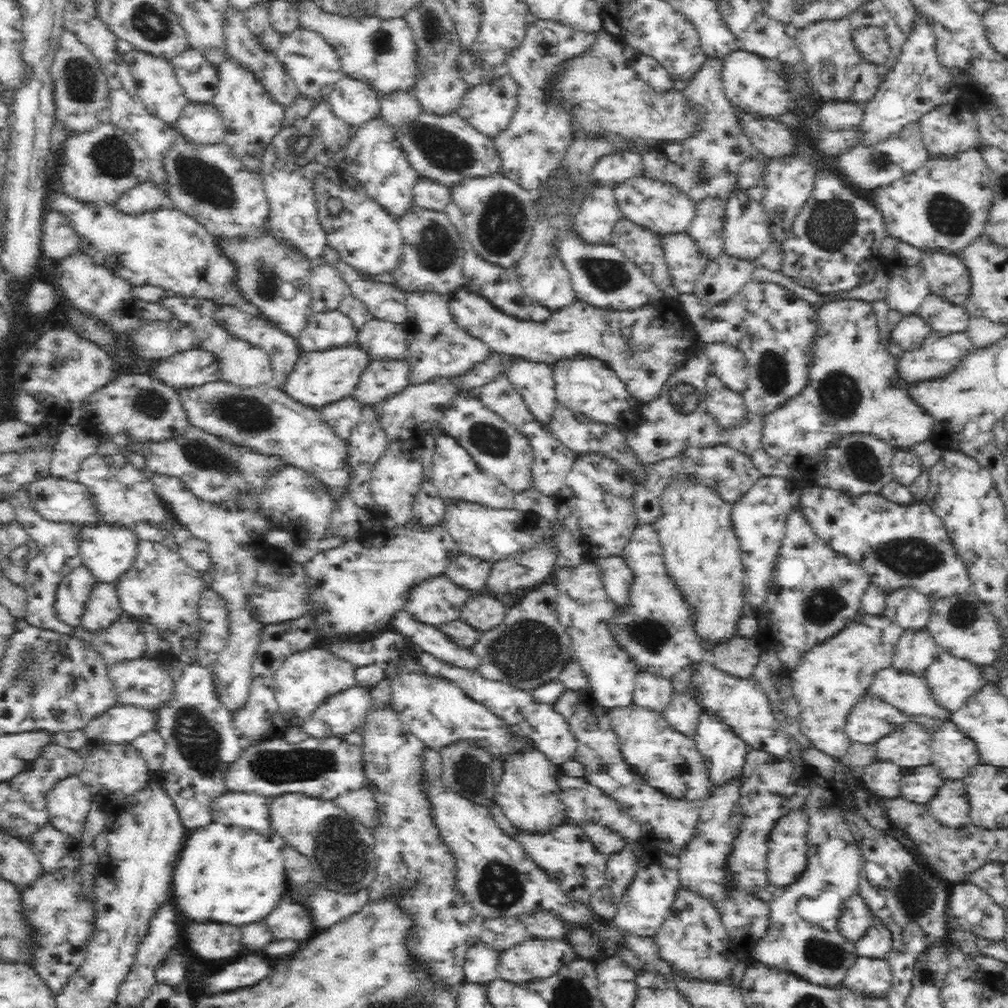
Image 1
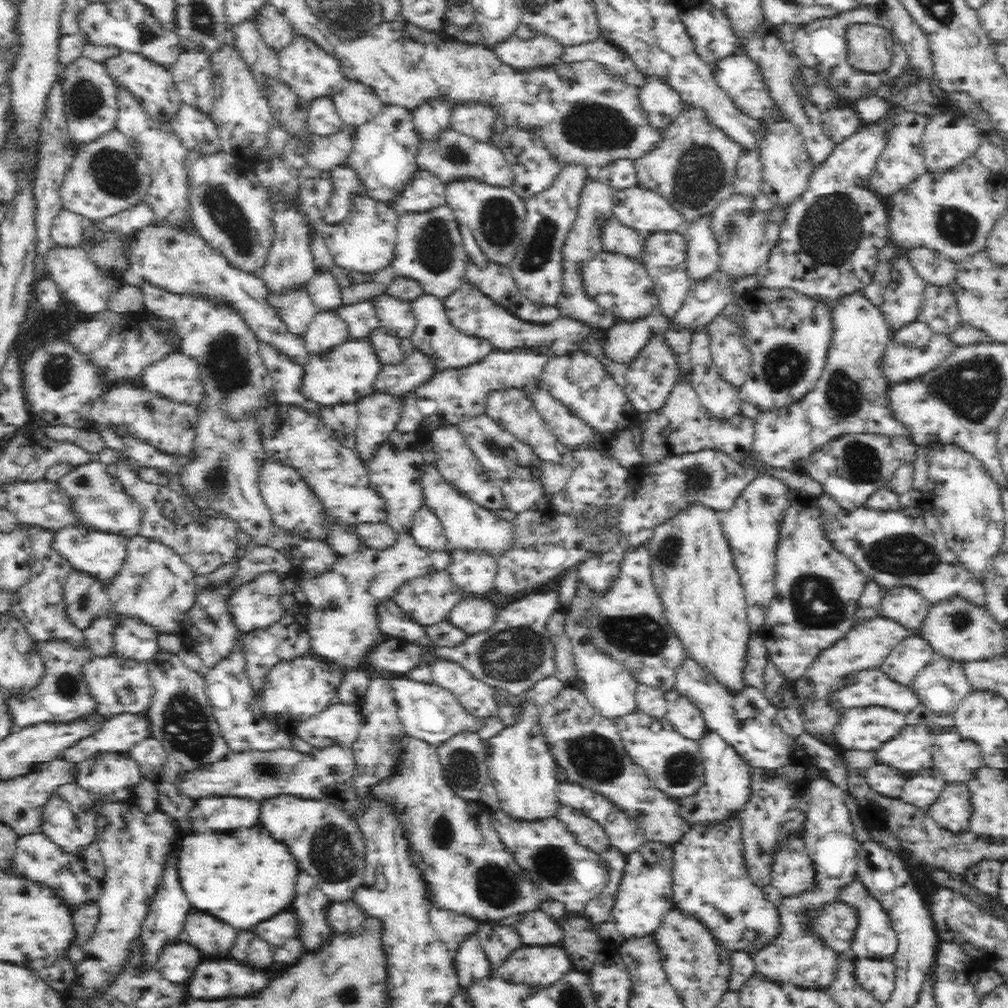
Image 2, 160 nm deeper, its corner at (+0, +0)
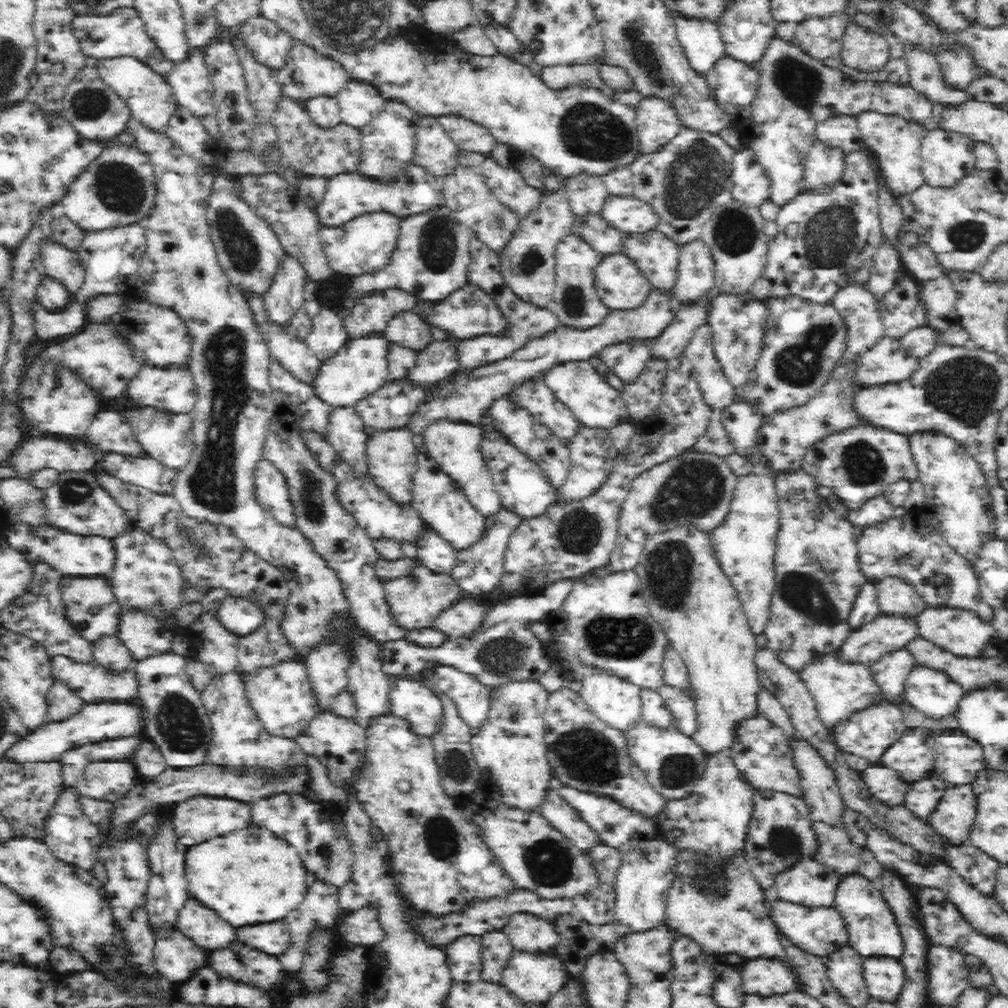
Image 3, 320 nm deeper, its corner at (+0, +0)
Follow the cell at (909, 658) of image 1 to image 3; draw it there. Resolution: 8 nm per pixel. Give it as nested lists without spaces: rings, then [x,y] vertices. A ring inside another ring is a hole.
[[[905,648],[886,654],[869,667],[875,675],[877,686],[890,699],[903,694],[906,686],[905,680],[916,666],[918,666],[918,661],[913,653]]]

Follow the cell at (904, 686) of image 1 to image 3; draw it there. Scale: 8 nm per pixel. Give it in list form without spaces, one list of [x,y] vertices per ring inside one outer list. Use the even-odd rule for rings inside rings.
[[[835,654],[825,655],[818,662],[800,670],[799,674],[807,683],[810,693],[816,701],[820,719],[827,727],[831,728],[840,721],[850,718],[852,713],[879,703],[890,703],[892,699],[896,698],[888,699],[884,695],[884,691],[877,686],[875,675],[872,674],[869,666],[842,662]]]

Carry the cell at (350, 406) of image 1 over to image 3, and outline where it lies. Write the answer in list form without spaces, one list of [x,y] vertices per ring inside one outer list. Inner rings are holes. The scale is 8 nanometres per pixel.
[[[333,407],[328,413],[326,438],[343,459],[354,465],[359,475],[367,472],[367,434],[355,407]]]

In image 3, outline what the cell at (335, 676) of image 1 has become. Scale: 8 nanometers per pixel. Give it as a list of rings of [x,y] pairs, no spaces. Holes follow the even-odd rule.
[[[294,660],[284,661],[262,668],[252,676],[244,675],[243,678],[247,682],[248,699],[252,702],[256,715],[271,735],[295,738],[321,711],[318,694],[308,679],[306,663],[294,662]]]

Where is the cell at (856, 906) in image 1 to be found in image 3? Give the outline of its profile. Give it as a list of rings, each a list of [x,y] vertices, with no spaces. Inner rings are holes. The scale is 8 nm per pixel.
[[[774,900],[771,902],[771,917],[776,921],[776,925],[792,943],[799,946],[805,953],[825,958],[832,952],[849,946],[848,925],[842,913],[834,906],[809,907],[801,904],[794,904],[785,900]]]

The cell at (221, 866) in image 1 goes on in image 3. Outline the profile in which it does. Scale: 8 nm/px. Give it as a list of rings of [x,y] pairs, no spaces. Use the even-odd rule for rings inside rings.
[[[256,826],[256,828],[244,828],[244,830],[236,830],[236,832],[228,834],[228,836],[220,836],[220,840],[210,838],[208,842],[200,842],[200,844],[196,844],[196,846],[188,846],[188,850],[184,853],[186,858],[184,874],[185,878],[188,878],[187,881],[190,896],[192,896],[192,898],[196,898],[196,900],[200,900],[206,908],[216,910],[216,914],[218,914],[220,918],[224,918],[226,922],[230,922],[230,924],[232,924],[232,926],[236,926],[236,928],[240,928],[240,926],[250,926],[250,924],[262,924],[262,922],[268,922],[268,920],[280,920],[280,918],[286,918],[286,916],[288,916],[288,912],[296,908],[296,904],[300,902],[300,898],[304,898],[304,896],[307,895],[306,880],[311,879],[310,876],[306,878],[304,864],[302,864],[302,860],[298,858],[296,850],[294,850],[292,846],[288,846],[288,842],[284,842],[284,840],[276,838],[270,830],[264,830],[264,828],[260,828],[260,826]]]

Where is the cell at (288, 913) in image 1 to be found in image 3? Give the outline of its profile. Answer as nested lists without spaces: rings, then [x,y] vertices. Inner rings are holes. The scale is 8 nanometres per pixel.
[[[284,920],[260,926],[244,926],[238,930],[238,940],[248,942],[250,946],[272,955],[282,954],[291,942],[288,926],[284,924]]]

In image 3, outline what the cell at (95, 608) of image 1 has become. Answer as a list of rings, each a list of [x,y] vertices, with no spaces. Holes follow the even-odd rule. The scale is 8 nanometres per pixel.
[[[116,634],[101,636],[93,640],[91,644],[94,662],[100,665],[114,671],[121,671],[126,667],[134,667],[136,664]]]

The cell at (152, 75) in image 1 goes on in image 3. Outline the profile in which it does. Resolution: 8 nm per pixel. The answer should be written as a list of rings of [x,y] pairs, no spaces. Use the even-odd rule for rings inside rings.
[[[130,56],[102,58],[98,60],[96,68],[100,78],[127,103],[132,117],[152,130],[164,130],[178,107],[172,85],[164,75],[157,74],[146,63]]]

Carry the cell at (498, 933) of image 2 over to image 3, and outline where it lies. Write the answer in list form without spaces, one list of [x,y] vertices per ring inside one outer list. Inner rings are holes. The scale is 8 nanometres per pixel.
[[[488,931],[482,937],[482,979],[501,982],[501,974],[512,956],[514,945],[504,931]]]

